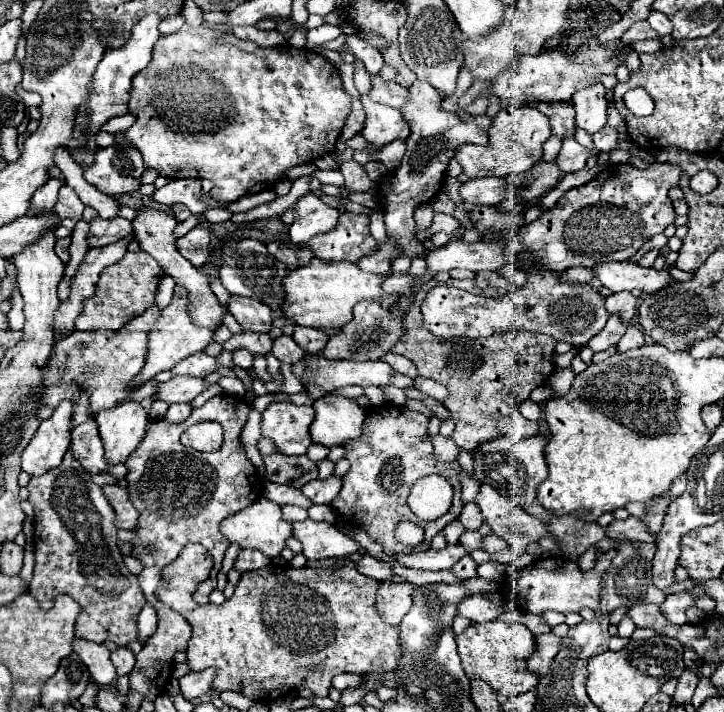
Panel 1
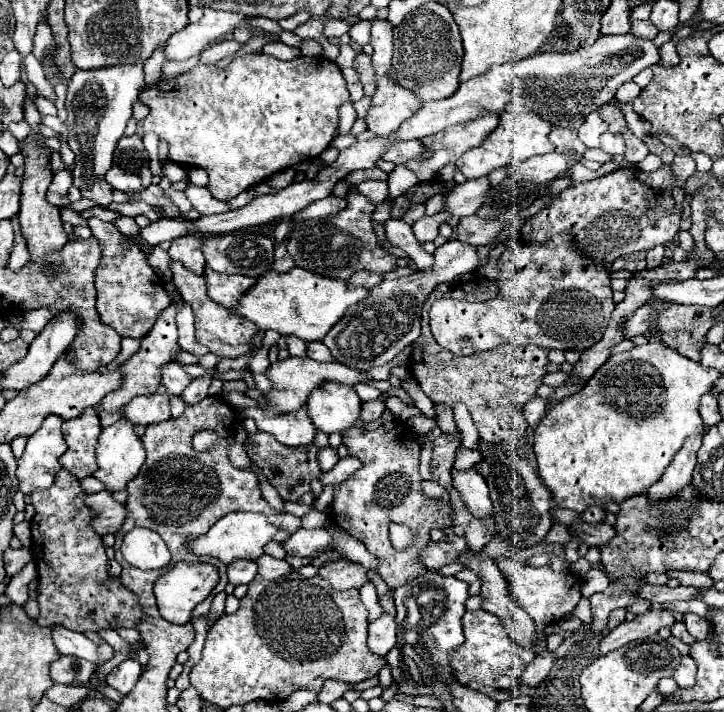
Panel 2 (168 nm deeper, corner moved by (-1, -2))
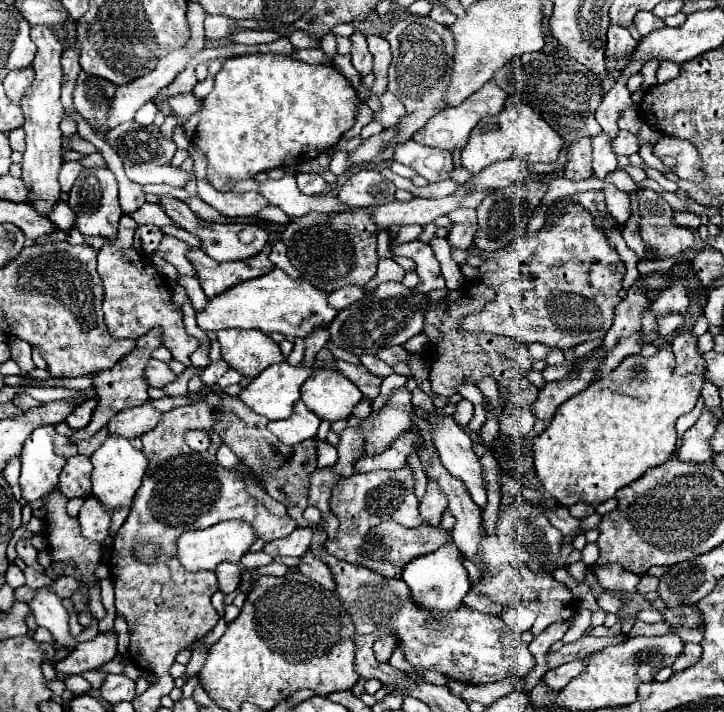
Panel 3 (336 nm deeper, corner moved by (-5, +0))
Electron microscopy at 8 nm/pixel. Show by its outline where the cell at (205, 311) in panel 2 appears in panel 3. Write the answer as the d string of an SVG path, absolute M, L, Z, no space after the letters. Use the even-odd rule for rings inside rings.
M219 330L217 340L221 344L221 356L231 368L243 376L255 378L267 366L283 362L279 344L275 344L261 330Z

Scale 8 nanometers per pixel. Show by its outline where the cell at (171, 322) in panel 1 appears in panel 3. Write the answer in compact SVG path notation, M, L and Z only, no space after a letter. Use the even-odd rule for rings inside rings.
M153 330L153 332L145 334L143 338L139 338L139 340L137 340L137 348L135 348L131 354L127 354L123 360L119 360L113 368L93 374L93 388L97 390L97 396L99 396L97 402L99 402L99 404L97 404L97 408L95 408L95 412L93 412L93 418L91 418L89 426L87 426L85 430L75 432L75 434L69 438L71 442L79 442L79 440L85 440L85 438L91 438L99 428L107 426L107 422L109 422L117 412L147 402L147 398L149 398L149 394L147 394L149 384L147 384L147 380L145 380L145 368L147 368L147 362L151 360L151 352L157 350L159 346L161 346L161 330Z

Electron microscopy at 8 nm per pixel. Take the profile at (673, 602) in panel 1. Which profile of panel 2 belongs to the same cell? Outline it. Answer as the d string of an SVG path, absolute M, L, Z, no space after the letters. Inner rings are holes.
M651 608L649 612L637 616L635 620L619 624L619 626L613 628L607 636L601 636L599 648L595 650L593 658L605 656L607 652L617 650L617 648L625 646L625 644L631 642L631 640L649 638L649 636L657 634L659 628L663 628L663 626L673 626L673 624L675 624L675 618L673 618L671 612L667 612L667 610L653 610L653 608Z

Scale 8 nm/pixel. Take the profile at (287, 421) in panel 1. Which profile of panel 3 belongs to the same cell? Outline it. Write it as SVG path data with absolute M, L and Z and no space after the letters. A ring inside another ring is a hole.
M301 400L295 402L293 414L285 420L277 420L277 422L269 422L267 428L283 442L283 444L299 444L307 438L315 438L317 428L319 428L321 420L305 408L305 404Z

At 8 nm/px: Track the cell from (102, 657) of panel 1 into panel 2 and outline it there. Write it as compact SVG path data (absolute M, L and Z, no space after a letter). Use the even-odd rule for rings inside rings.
M55 626L53 642L55 642L55 648L59 650L59 654L63 654L63 656L77 656L77 658L85 658L91 662L99 662L97 644L79 632L67 630L63 626Z

